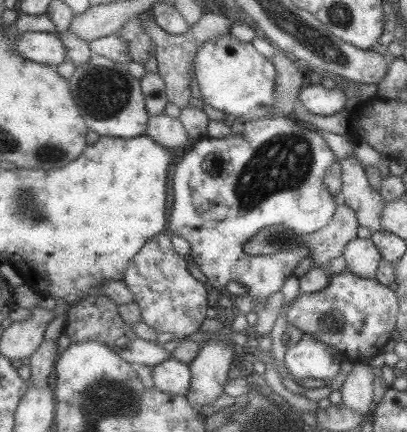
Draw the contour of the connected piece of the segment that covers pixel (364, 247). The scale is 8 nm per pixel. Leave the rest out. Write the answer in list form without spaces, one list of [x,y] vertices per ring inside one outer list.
[[[356,238],[344,250],[346,271],[362,278],[374,279],[383,259],[371,239]]]

